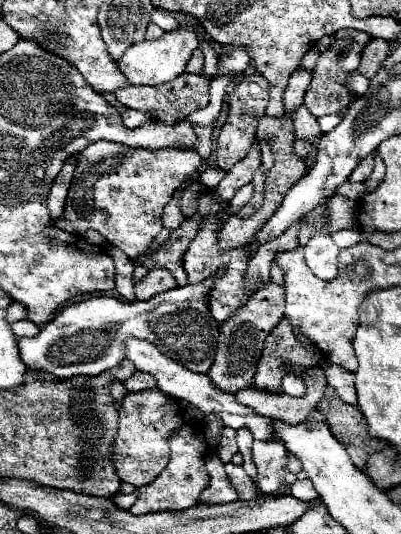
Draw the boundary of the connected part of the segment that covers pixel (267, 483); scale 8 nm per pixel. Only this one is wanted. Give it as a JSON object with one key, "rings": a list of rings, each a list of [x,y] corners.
{"rings":[[[253,441],[251,447],[253,463],[257,467],[257,485],[261,493],[271,495],[279,489],[279,485],[293,483],[297,477],[285,469],[287,461],[287,449],[283,443],[271,443],[271,441]]]}

